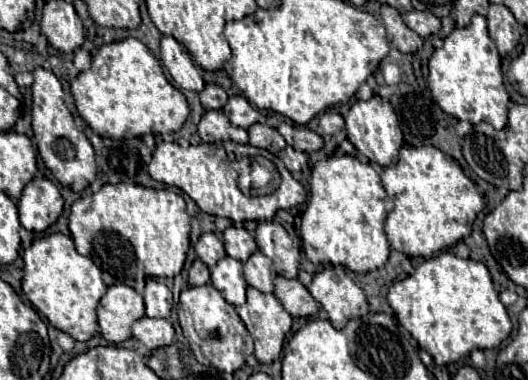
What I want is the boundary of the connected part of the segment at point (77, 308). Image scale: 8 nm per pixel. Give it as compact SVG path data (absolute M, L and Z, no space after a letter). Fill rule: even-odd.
M61 232L49 234L45 238L33 240L33 244L23 252L23 292L29 302L47 316L47 320L67 332L73 340L87 342L91 336L99 331L95 308L105 294L107 286L101 280L101 270L85 256L81 256L71 236Z

